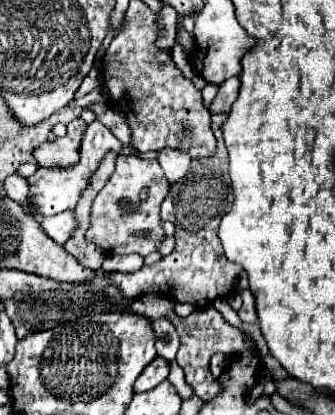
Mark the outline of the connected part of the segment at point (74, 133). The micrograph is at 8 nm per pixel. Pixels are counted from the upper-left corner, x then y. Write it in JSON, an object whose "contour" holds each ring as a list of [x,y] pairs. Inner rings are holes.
{"contour":[[[74,120],[68,124],[68,132],[54,142],[44,142],[34,150],[34,158],[38,166],[70,166],[78,162],[78,146],[84,134],[84,120]]]}

